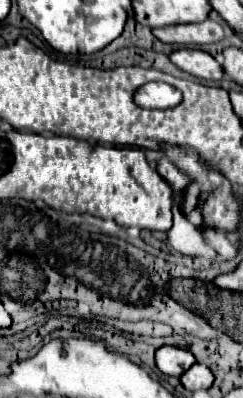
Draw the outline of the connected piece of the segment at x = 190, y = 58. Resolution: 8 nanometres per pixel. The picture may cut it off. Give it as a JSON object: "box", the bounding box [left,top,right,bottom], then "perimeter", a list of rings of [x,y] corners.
{"box":[170,48,222,80],"perimeter":[[[180,48],[170,54],[170,60],[184,72],[202,78],[202,80],[220,80],[222,78],[222,66],[204,50],[194,48]]]}

